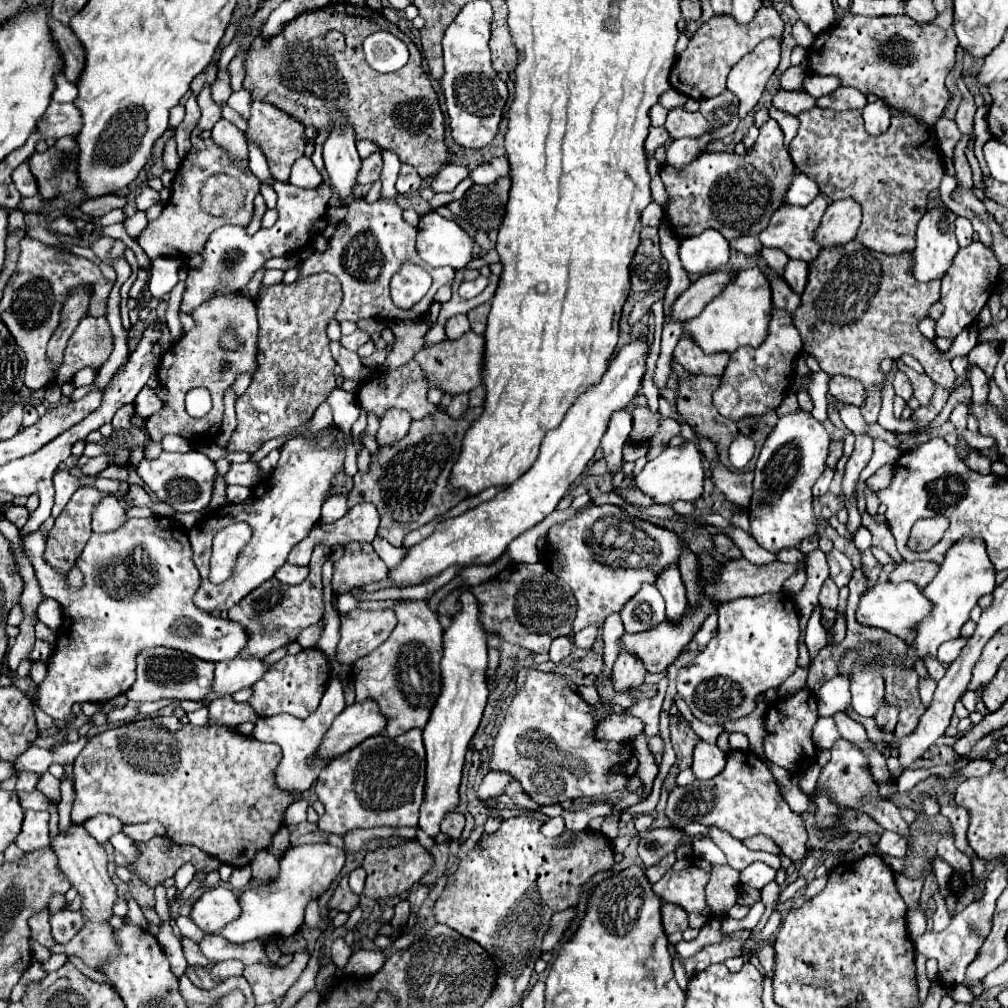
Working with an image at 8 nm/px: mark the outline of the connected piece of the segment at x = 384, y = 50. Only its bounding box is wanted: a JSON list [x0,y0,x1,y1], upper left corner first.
[364,31,408,73]

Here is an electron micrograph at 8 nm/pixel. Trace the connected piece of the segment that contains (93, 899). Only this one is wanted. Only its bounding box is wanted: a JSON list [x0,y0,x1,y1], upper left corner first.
[50,825,118,971]

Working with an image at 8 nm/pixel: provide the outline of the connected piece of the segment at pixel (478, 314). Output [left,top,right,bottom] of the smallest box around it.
[468,301,492,335]

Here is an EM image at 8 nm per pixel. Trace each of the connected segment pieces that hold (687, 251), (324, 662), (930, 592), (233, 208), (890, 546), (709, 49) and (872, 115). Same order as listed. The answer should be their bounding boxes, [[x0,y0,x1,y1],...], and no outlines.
[[680,229,730,273],[248,649,330,719],[906,539,996,667],[138,135,260,259],[861,512,904,565],[670,7,782,99],[862,99,890,135]]

